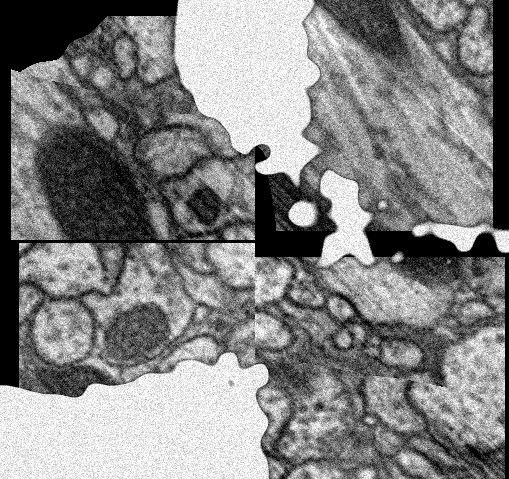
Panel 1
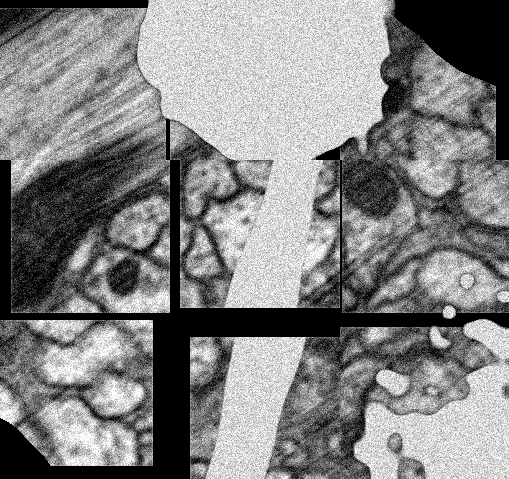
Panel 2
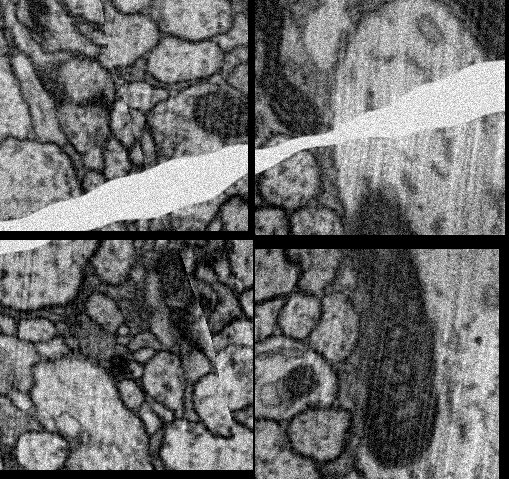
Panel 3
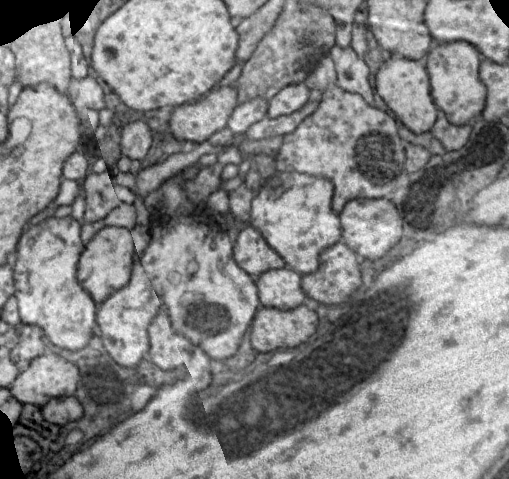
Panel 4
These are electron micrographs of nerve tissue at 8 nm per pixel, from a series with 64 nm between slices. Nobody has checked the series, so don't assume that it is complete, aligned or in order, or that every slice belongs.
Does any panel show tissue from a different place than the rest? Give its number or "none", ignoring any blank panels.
none

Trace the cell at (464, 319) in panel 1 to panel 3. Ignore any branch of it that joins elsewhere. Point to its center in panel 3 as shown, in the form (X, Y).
(35, 331)

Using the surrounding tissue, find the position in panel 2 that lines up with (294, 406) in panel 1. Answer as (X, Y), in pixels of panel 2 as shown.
(222, 358)

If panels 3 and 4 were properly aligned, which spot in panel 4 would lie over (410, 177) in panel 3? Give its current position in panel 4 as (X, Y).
(433, 326)

